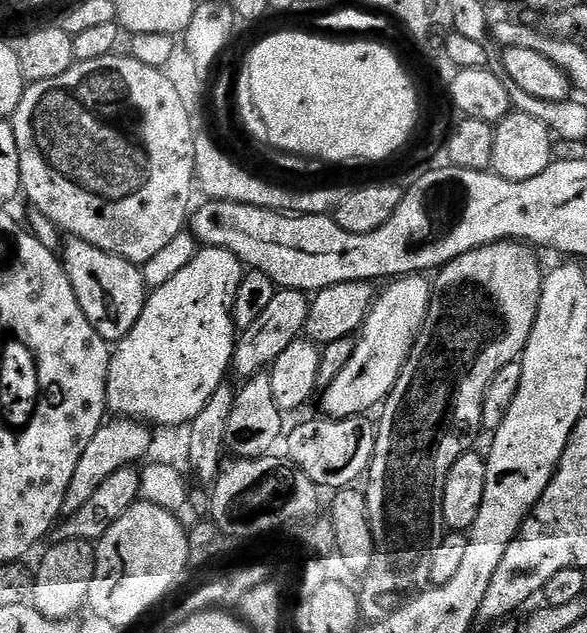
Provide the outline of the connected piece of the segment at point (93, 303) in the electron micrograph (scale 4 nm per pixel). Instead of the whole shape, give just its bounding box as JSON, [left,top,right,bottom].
[60,240,148,343]

